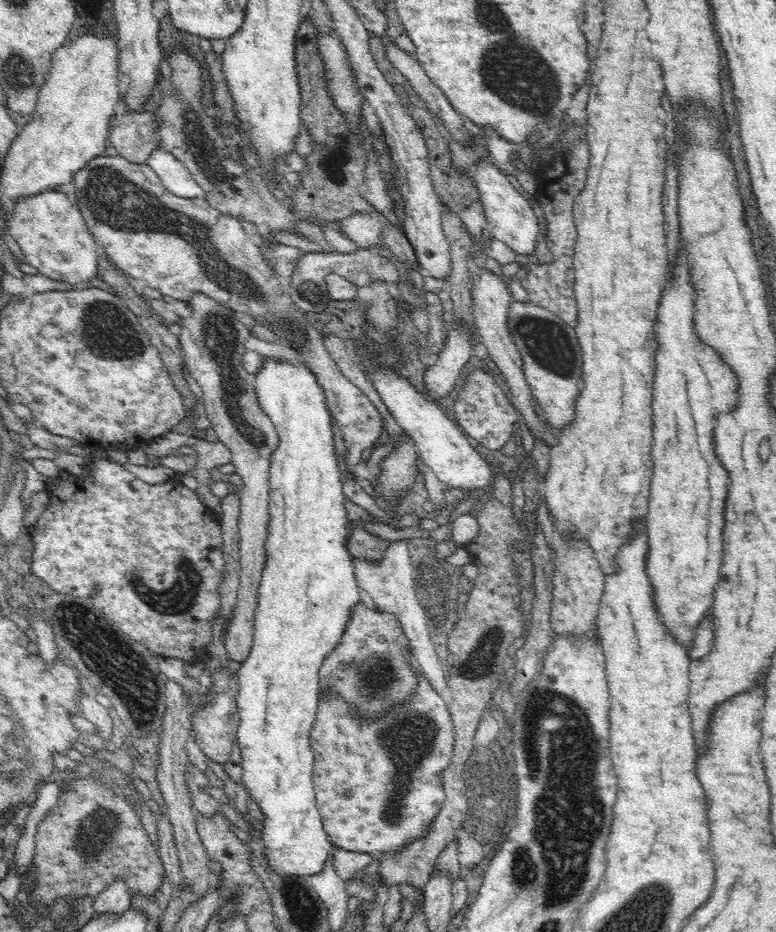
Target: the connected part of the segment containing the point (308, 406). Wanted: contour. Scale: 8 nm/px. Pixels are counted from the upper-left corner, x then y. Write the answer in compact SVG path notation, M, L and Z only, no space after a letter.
M270 360L268 368L254 381L258 391L257 406L274 423L280 446L272 454L270 464L270 538L267 545L269 565L262 580L260 605L256 612L252 650L240 669L238 708L242 726L238 743L242 746L244 785L260 802L268 816L264 844L273 868L281 874L308 876L320 874L328 860L332 845L321 826L316 806L316 789L312 784L313 752L309 746L309 731L316 719L320 696L319 672L324 660L340 644L351 612L362 598L355 578L354 558L346 548L351 523L346 518L341 472L334 452L331 412L323 388L310 370L280 366Z

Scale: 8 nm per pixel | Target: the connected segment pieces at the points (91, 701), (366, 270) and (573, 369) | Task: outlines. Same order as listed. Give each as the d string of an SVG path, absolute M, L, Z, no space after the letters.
M79 695L77 700L80 714L86 717L95 727L95 734L105 742L114 740L114 716L112 710L98 702L96 696Z
M359 248L358 252L354 252L354 254L340 254L337 251L336 254L303 252L298 259L299 262L296 266L294 280L291 278L287 280L292 286L300 286L300 284L306 284L306 282L310 282L310 280L312 280L312 282L318 282L318 284L325 284L325 276L334 273L342 275L358 287L368 285L372 278L382 278L391 283L399 279L399 272L396 267L394 267L394 263L388 259L388 256L384 257L383 254L383 257L380 257L380 255L376 255L370 250L363 250L362 248Z
M532 301L512 302L508 312L508 328L512 341L520 351L523 371L530 387L535 405L543 410L545 417L557 429L565 427L575 415L576 400L580 394L580 374L582 374L582 353L576 331L556 314L538 306Z

